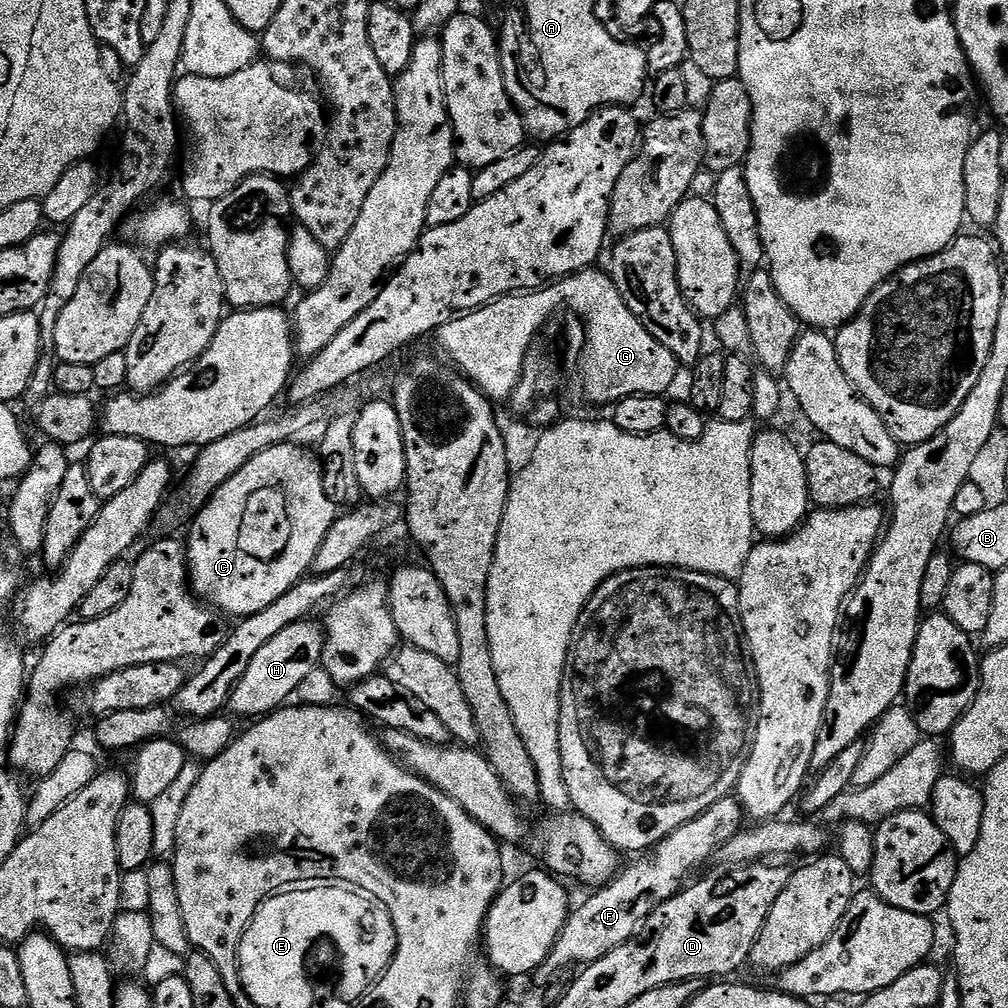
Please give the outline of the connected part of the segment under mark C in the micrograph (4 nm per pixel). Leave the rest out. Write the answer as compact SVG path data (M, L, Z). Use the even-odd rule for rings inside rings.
M296 442L275 444L250 458L238 474L216 489L191 521L192 533L186 539L190 587L203 603L221 613L243 618L266 610L270 602L278 602L282 594L309 575L330 526L338 518L337 501L328 497L329 489L324 489L324 480L320 477L321 461L317 453L307 452L298 445Z

